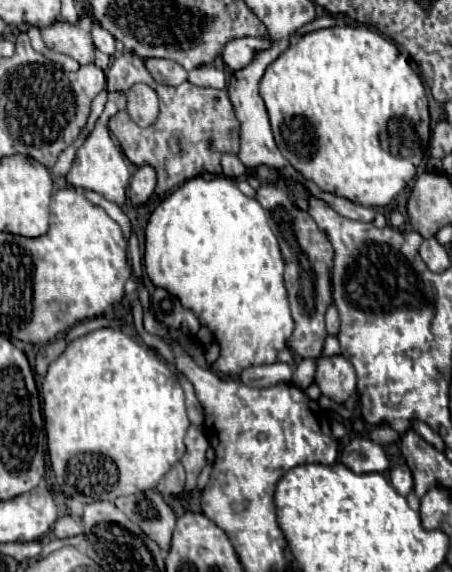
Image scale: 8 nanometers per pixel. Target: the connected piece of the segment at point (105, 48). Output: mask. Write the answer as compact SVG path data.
M94 25L92 37L94 37L96 47L98 47L102 53L106 53L106 55L114 55L114 53L116 53L116 39L114 39L106 29L100 29L98 25Z

